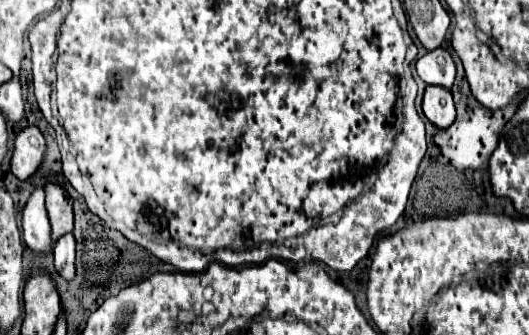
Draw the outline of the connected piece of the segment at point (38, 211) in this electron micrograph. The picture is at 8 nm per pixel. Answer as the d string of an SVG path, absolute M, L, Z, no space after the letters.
M35 188L23 210L23 240L33 252L41 256L51 252L53 248L51 226L45 210L45 192L41 188Z

